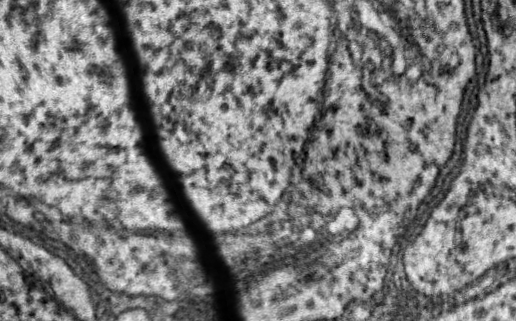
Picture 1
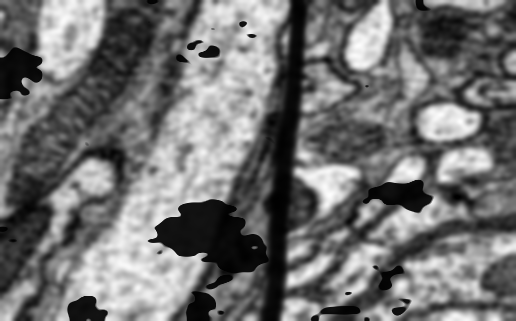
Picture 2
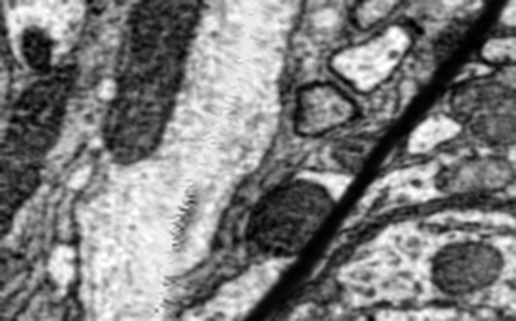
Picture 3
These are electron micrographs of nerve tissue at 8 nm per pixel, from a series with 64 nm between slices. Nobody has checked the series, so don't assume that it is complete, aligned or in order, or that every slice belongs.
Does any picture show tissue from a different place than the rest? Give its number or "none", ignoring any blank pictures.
1

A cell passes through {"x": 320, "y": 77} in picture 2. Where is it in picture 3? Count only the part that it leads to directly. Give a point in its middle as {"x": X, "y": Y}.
{"x": 320, "y": 108}

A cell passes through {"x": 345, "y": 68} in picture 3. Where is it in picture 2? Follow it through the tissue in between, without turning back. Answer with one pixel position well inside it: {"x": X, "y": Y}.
{"x": 366, "y": 45}

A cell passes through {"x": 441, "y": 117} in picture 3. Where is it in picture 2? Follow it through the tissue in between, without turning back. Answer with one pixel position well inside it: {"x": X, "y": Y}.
{"x": 460, "y": 163}

